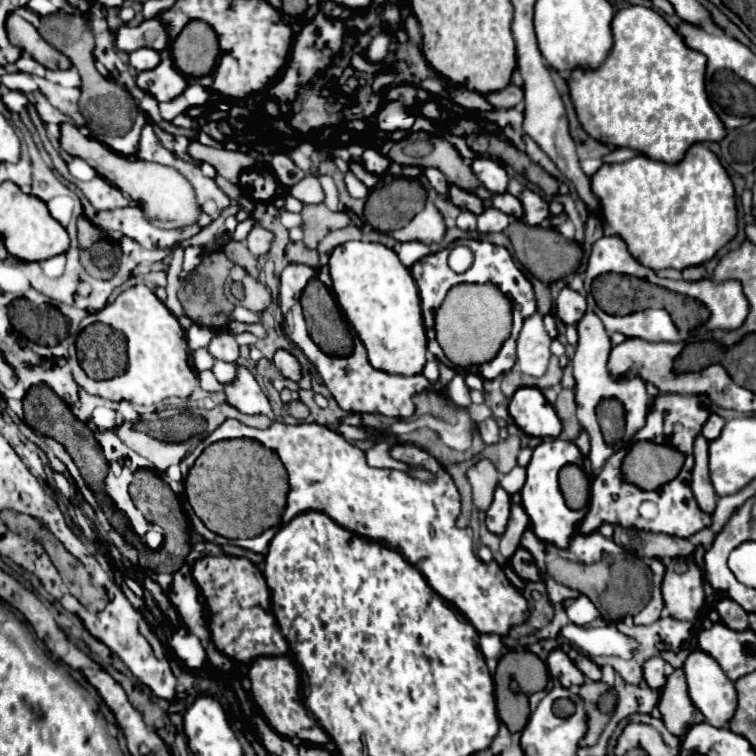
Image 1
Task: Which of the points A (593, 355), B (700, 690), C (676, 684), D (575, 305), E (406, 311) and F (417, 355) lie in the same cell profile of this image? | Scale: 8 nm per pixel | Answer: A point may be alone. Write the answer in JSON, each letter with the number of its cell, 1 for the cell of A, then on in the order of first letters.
{"A":1,"B":2,"C":3,"D":4,"E":5,"F":5}

